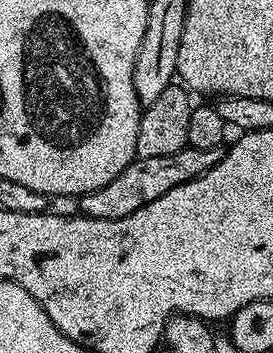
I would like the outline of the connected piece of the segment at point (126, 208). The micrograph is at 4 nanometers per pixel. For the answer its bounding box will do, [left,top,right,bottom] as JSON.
[79,145,225,220]

